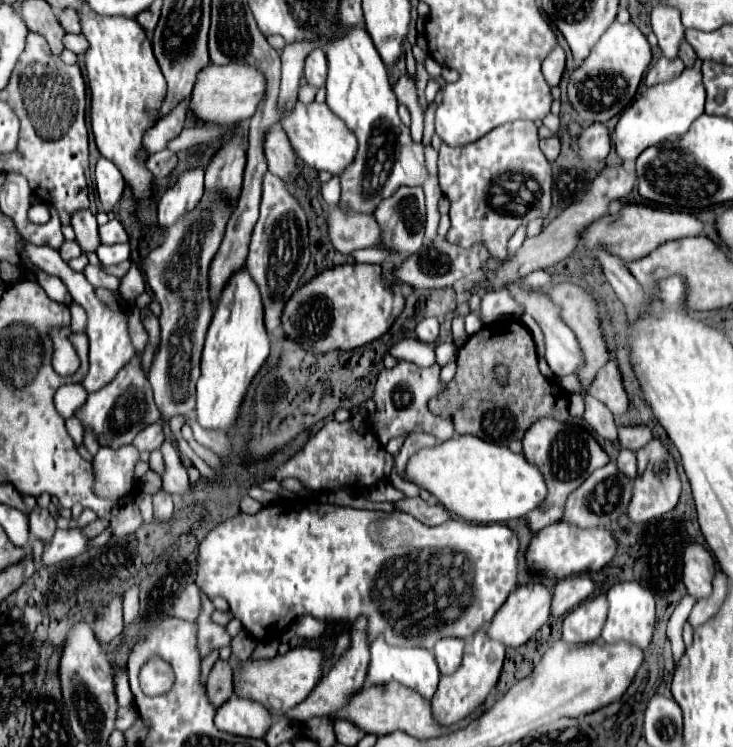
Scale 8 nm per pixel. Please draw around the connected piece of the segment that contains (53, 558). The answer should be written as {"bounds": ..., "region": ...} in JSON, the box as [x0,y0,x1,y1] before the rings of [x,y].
{"bounds":[42,528,88,564],"region":[[[68,528],[68,530],[56,530],[52,542],[44,550],[42,564],[58,564],[62,560],[70,560],[78,554],[82,554],[88,546],[88,538],[82,534],[82,528]]]}

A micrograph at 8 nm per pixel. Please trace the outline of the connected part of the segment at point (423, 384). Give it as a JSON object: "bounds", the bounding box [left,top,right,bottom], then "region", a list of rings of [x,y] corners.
{"bounds":[372,360,454,446],"region":[[[398,360],[398,364],[392,370],[384,368],[378,374],[374,394],[372,394],[372,400],[376,404],[374,432],[380,440],[380,444],[386,446],[386,442],[390,438],[402,436],[406,432],[428,432],[428,434],[436,436],[440,442],[450,440],[454,434],[454,426],[450,424],[450,420],[434,416],[428,410],[428,400],[432,396],[440,394],[442,390],[444,390],[444,386],[440,384],[440,366],[438,364],[428,366],[428,368],[420,368],[412,362]]]}

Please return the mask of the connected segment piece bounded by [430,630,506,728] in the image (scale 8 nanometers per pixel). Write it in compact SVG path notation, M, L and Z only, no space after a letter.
M476 632L474 638L466 644L466 652L464 652L464 662L458 668L458 672L454 672L452 676L442 676L438 690L432 698L432 714L434 720L448 728L452 724L458 724L466 718L470 718L470 714L474 714L478 708L482 708L482 704L486 702L486 698L490 696L490 692L494 690L500 670L502 670L502 662L504 662L504 646L500 642L494 642L486 636L486 632Z

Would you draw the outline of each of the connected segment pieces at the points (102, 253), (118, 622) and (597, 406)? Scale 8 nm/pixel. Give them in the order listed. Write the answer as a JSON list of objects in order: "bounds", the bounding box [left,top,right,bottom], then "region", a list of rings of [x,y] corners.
[{"bounds":[96,244,130,266],"region":[[[102,244],[98,250],[96,250],[100,262],[104,266],[110,266],[110,264],[120,264],[124,260],[128,260],[130,256],[130,246],[128,244],[112,244],[112,246],[106,246]]]},{"bounds":[92,598,124,644],"region":[[[122,598],[110,600],[108,606],[112,606],[112,608],[104,610],[104,616],[98,622],[94,622],[94,626],[92,626],[96,638],[102,644],[112,642],[124,628],[124,624],[122,624]]]},{"bounds":[584,396,618,444],"region":[[[592,396],[586,398],[586,414],[584,414],[584,420],[604,440],[610,440],[612,444],[618,442],[618,430],[616,430],[616,424],[614,424],[614,416],[610,416],[608,408],[602,402],[594,400]]]}]

